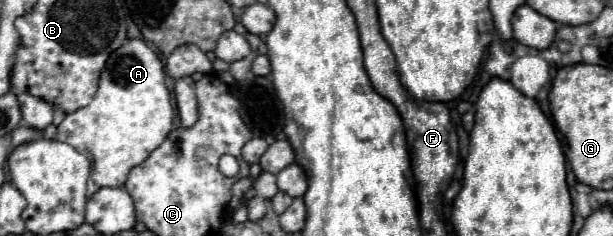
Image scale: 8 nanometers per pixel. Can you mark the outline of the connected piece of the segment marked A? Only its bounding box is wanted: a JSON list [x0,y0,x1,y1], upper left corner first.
[58,39,174,199]

